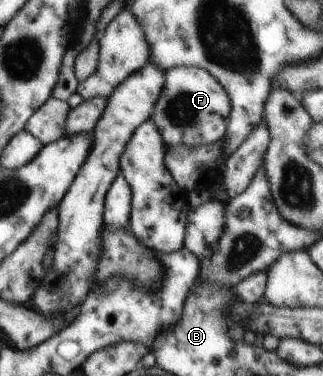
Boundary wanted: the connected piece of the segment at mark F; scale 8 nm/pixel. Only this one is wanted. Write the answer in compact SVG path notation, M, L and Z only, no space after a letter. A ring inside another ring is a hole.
M177 66L165 71L165 88L150 119L161 130L166 148L176 148L179 144L195 148L222 140L227 132L229 114L229 94L213 75L197 66Z

